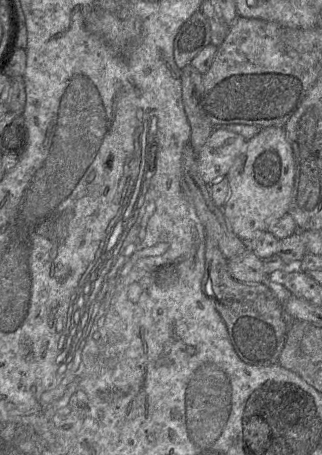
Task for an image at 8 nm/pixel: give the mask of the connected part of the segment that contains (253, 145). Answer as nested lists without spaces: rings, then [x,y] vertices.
[[[270,127],[247,141],[227,175],[230,195],[222,208],[232,231],[246,244],[288,213],[295,179],[295,163],[284,127]]]

